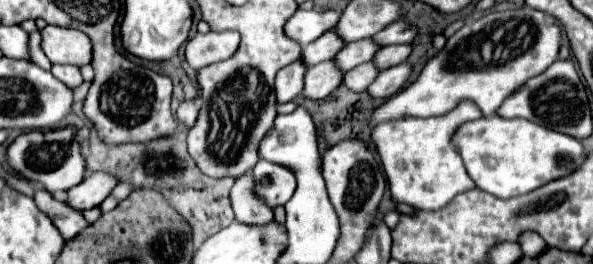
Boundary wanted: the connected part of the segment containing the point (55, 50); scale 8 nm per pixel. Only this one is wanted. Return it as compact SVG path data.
M45 26L41 30L41 48L51 64L83 66L91 62L91 40L75 28Z

